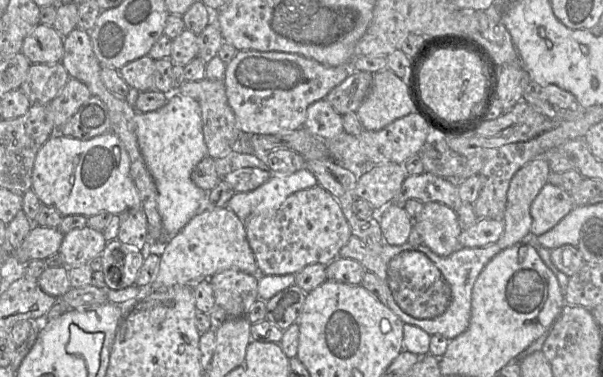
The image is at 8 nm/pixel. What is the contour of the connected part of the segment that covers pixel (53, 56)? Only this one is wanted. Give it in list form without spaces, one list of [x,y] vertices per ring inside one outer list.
[[[39,24],[26,36],[20,52],[31,64],[59,63],[64,55],[63,41],[53,26]]]

